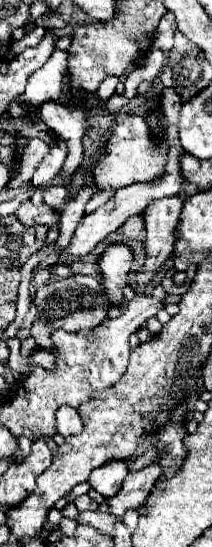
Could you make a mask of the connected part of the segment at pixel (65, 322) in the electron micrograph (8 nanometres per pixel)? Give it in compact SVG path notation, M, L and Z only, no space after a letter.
M76 274L66 280L54 280L48 286L40 288L34 294L34 306L38 316L32 324L32 338L36 344L48 352L54 352L52 346L52 330L66 330L66 332L80 332L90 330L108 320L108 298L104 294L102 284L92 276Z

